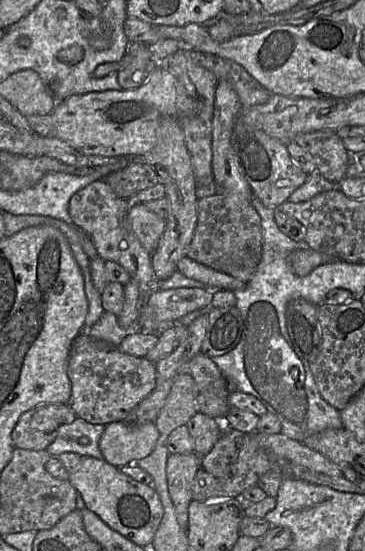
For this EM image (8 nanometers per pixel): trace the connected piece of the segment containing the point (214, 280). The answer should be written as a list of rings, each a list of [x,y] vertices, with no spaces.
[[[188,256],[183,257],[178,262],[177,271],[188,278],[197,280],[208,286],[218,287],[221,290],[235,291],[244,288],[247,284],[247,282],[229,274],[200,264]]]

